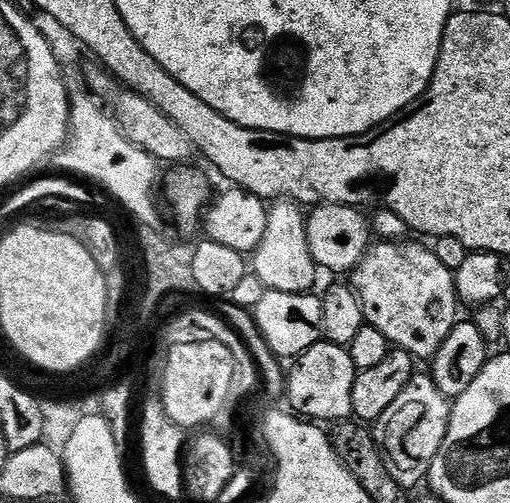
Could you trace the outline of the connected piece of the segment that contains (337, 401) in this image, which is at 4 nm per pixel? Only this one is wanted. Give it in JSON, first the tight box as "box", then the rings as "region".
{"box":[285,342,357,422],"region":[[[320,342],[294,361],[295,364],[285,376],[285,400],[288,400],[290,411],[311,422],[338,422],[352,419],[353,416],[353,386],[357,369],[350,351],[344,345],[330,342]]]}

